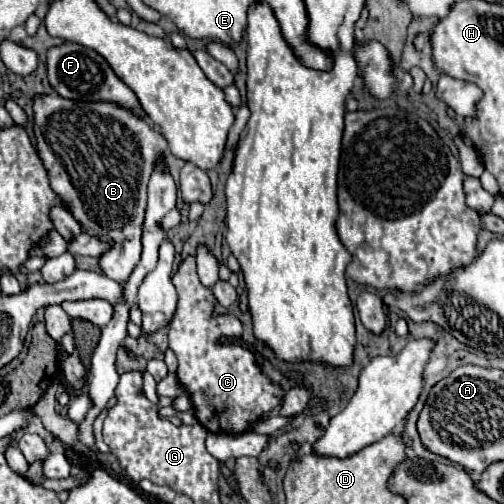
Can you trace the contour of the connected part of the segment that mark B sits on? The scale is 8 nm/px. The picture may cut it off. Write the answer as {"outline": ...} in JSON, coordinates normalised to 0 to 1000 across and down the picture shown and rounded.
{"outline":[[[69,188],[65,264],[73,276],[73,304],[97,343],[101,375],[157,438],[165,462],[185,466],[216,486],[216,494],[196,510],[196,530],[204,542],[232,562],[248,562],[280,510],[280,450],[292,411],[292,367],[304,343],[304,319],[323,312],[331,296],[327,272],[300,256],[296,244],[272,232],[260,216],[212,200],[153,204],[121,188]]]}

